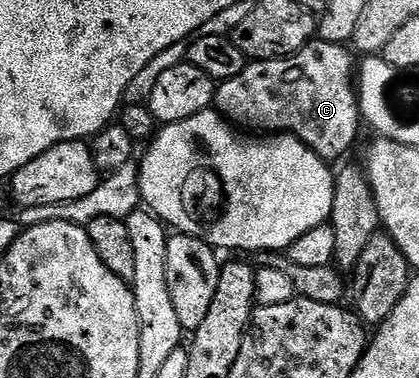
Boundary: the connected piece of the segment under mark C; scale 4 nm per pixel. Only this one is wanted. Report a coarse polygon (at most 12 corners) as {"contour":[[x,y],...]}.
{"contour":[[315,40],[217,83],[217,113],[327,164],[363,125],[349,45]]}

